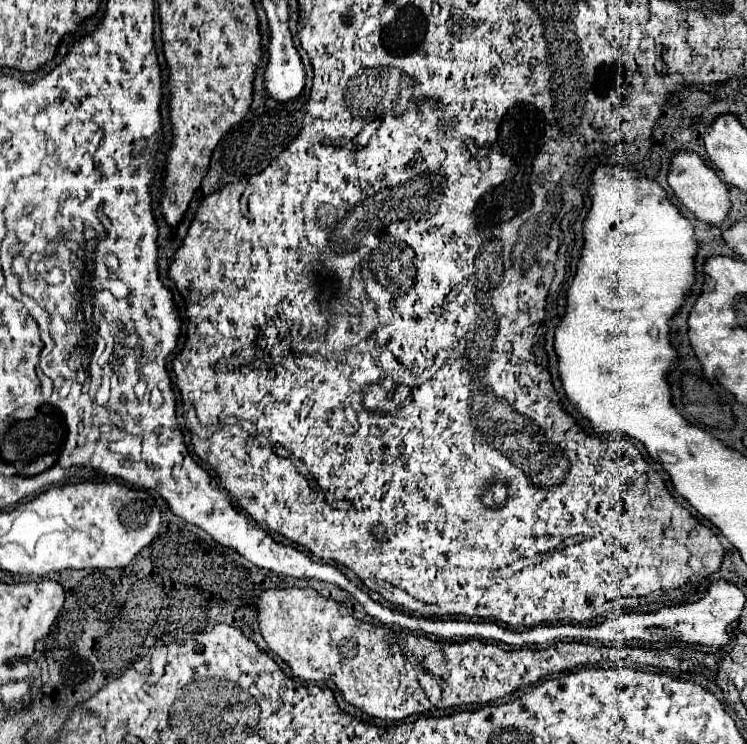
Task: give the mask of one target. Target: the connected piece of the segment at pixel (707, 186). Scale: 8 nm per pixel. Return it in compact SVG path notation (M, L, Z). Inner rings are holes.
M681 151L673 157L671 173L669 173L669 185L675 191L679 203L685 205L697 219L701 219L713 227L721 227L725 223L727 213L731 209L729 187L725 181L721 181L721 177L711 167L707 167L703 163L703 159L697 153Z

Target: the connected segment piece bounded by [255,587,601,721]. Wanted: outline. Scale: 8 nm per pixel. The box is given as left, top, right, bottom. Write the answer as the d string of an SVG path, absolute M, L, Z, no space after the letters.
M311 587L267 589L259 595L255 607L265 643L291 667L293 677L333 681L347 703L383 721L399 721L409 715L461 703L485 705L519 687L535 685L549 673L601 661L601 649L585 643L557 643L535 651L527 647L507 651L477 639L444 642L407 633L397 635L381 625L355 619L343 603L325 599Z

